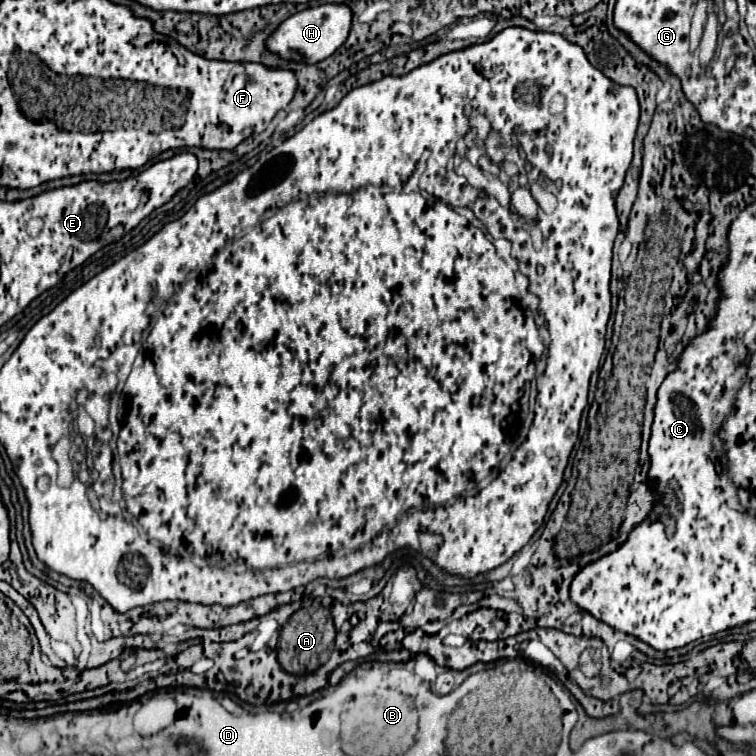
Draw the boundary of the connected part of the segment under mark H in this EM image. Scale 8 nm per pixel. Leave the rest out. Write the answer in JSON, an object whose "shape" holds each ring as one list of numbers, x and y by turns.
{"shape":[[319,5,319,7,309,7,303,9,291,17,287,17,267,39,265,39,265,49,279,55,281,59,287,61,299,61,299,57,305,63,319,63,333,55,341,43,345,43,347,35,351,29,351,11,349,7,341,5]]}

